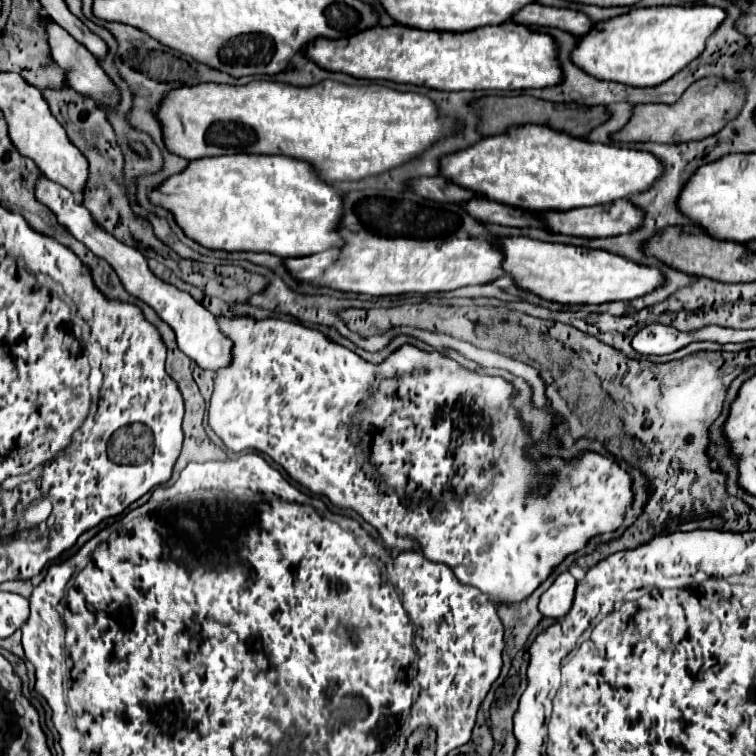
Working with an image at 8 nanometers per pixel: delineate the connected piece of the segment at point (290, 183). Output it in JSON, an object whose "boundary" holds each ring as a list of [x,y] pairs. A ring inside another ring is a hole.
{"boundary":[[[232,154],[190,160],[188,166],[166,178],[148,194],[154,206],[172,212],[174,222],[182,232],[204,248],[226,252],[268,252],[280,258],[308,256],[330,248],[340,248],[344,242],[336,232],[340,222],[342,198],[330,184],[322,182],[308,164],[288,156],[260,156],[260,154]]]}

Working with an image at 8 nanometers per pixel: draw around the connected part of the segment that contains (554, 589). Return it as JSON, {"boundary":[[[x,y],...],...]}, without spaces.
{"boundary":[[[562,572],[552,586],[540,596],[538,610],[546,618],[562,618],[570,608],[574,600],[574,588],[576,580],[572,578],[570,572]]]}

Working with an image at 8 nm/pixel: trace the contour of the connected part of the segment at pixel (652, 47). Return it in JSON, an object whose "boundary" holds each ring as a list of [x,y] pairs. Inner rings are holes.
{"boundary":[[[656,6],[656,8],[632,8],[628,14],[614,16],[596,22],[594,28],[580,36],[576,48],[570,52],[570,60],[590,76],[598,80],[612,80],[630,86],[656,86],[666,78],[672,78],[688,62],[692,62],[708,40],[708,34],[726,18],[726,12],[714,6]]]}

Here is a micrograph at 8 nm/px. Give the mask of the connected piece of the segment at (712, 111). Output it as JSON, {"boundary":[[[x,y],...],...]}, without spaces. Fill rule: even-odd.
{"boundary":[[[702,78],[690,84],[674,104],[636,104],[626,126],[614,132],[614,142],[664,142],[680,144],[716,134],[732,120],[744,102],[744,88],[722,78]]]}

